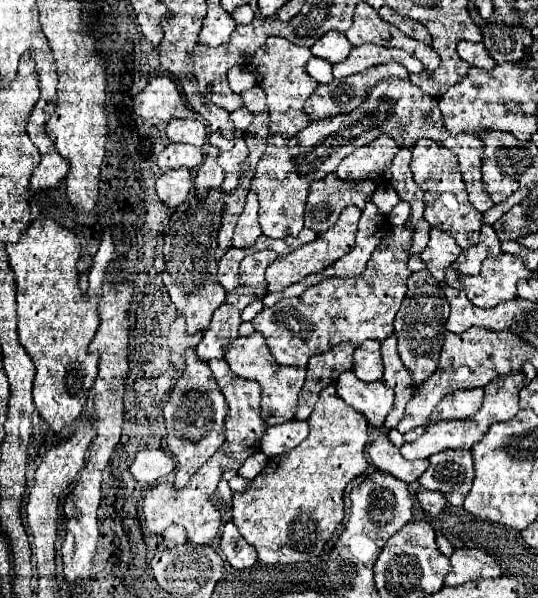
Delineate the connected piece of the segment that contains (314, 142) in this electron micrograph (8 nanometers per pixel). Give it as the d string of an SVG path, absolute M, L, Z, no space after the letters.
M387 79L375 85L367 93L365 101L347 115L335 115L335 117L311 121L293 139L283 139L279 133L269 135L267 149L259 159L255 177L251 179L251 191L259 199L259 223L261 223L263 235L281 237L281 239L289 235L293 237L299 235L299 231L303 229L303 209L305 209L305 199L307 199L311 181L325 179L329 173L335 173L339 163L347 155L375 141L379 135L389 135L395 139L399 147L407 147L407 149L411 149L421 137L433 139L433 141L447 141L439 145L451 149L459 157L459 167L463 173L463 181L467 185L471 205L479 213L485 213L487 209L493 207L481 181L483 143L479 141L479 137L471 133L461 133L461 135L447 133L447 129L443 129L443 117L439 113L435 97L429 97L427 93L411 85L411 81Z

